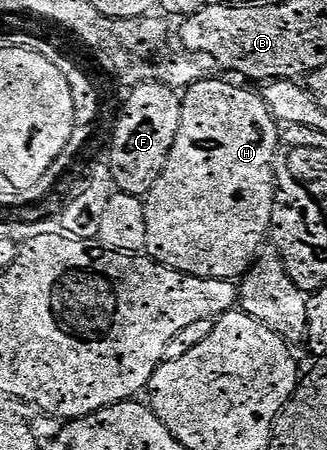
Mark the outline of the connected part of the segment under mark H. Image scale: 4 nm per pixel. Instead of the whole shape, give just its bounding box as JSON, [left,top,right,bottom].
[144,79,279,282]

